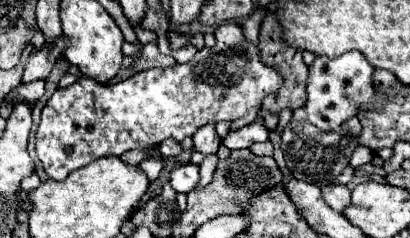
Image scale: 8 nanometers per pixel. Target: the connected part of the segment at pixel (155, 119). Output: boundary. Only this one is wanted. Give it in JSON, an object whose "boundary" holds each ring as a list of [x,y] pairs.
{"boundary":[[[222,24],[216,28],[216,46],[196,52],[196,56],[186,64],[176,64],[172,68],[150,68],[134,74],[118,84],[98,84],[92,78],[78,78],[68,88],[58,88],[46,102],[42,118],[38,124],[36,154],[44,164],[46,174],[52,180],[64,180],[72,170],[78,170],[102,156],[122,156],[128,150],[146,150],[150,146],[160,146],[166,138],[182,142],[186,136],[194,136],[198,128],[210,122],[234,122],[242,118],[252,106],[258,106],[266,94],[278,92],[282,86],[282,76],[278,70],[262,64],[258,46],[248,42],[238,24]]]}

